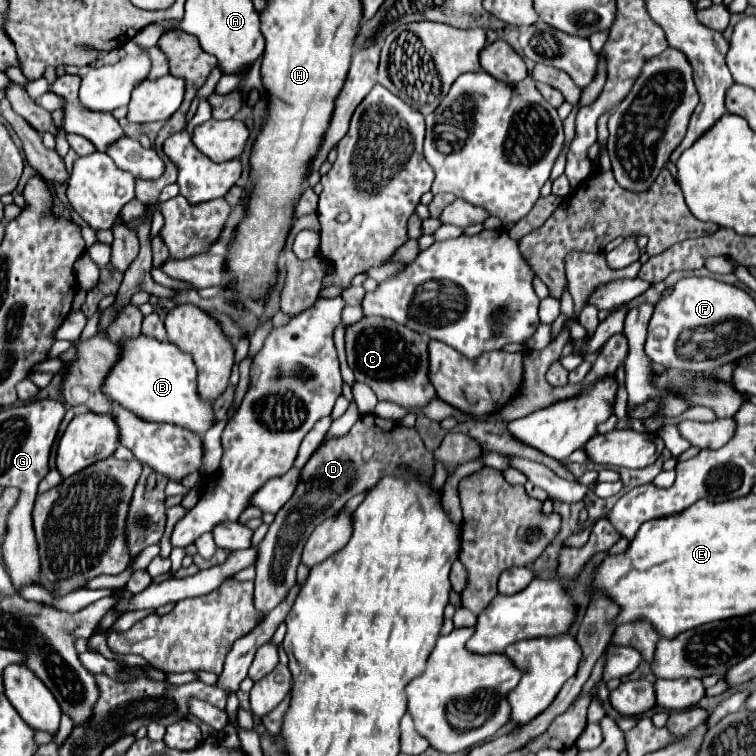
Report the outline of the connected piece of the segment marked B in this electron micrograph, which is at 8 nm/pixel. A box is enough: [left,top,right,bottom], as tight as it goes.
[102,335,216,435]

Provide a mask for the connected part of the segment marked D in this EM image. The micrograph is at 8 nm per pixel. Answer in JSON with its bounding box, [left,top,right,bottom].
[254,413,434,621]

